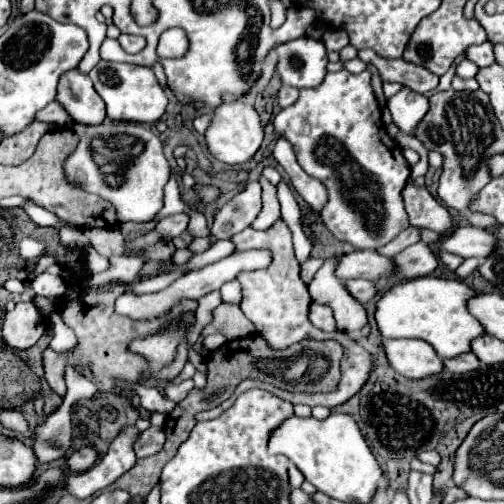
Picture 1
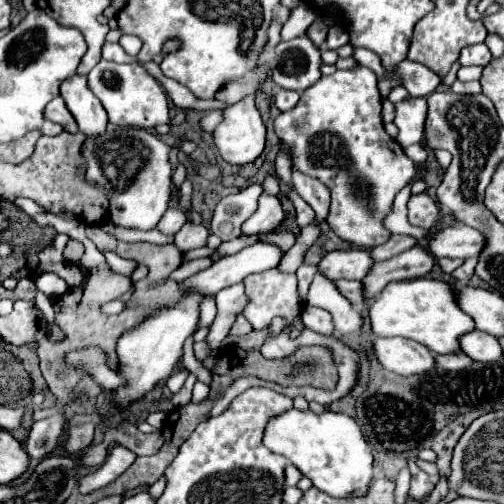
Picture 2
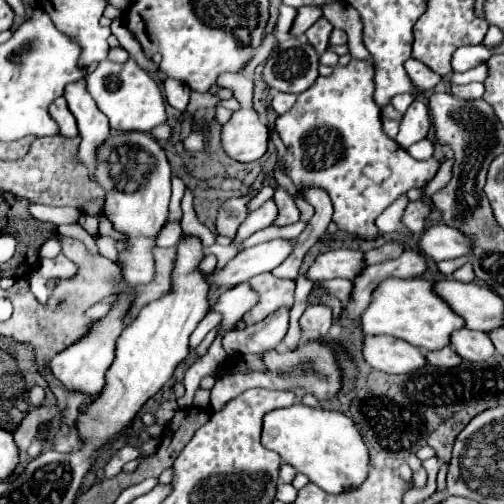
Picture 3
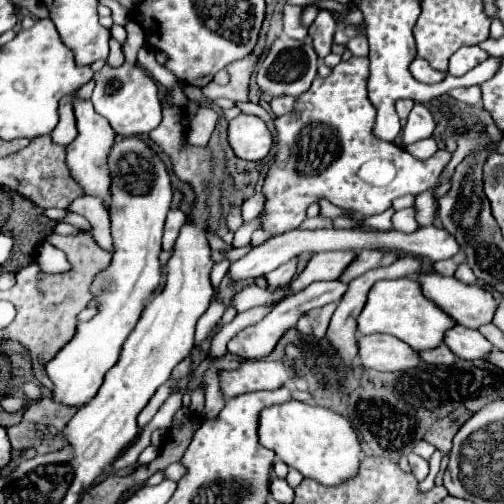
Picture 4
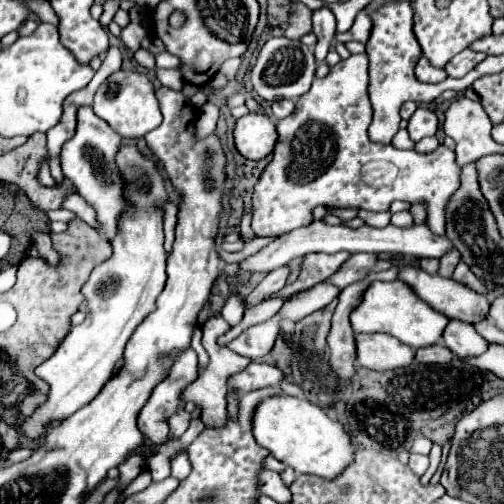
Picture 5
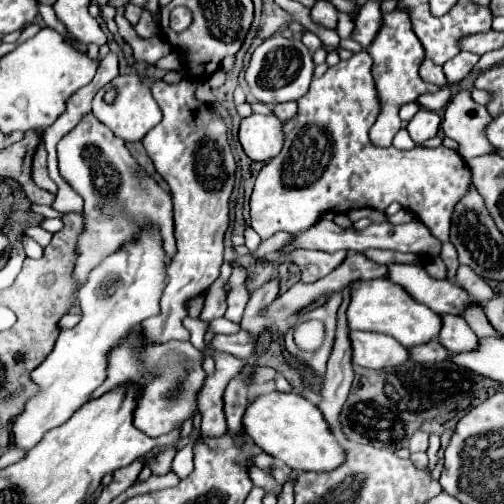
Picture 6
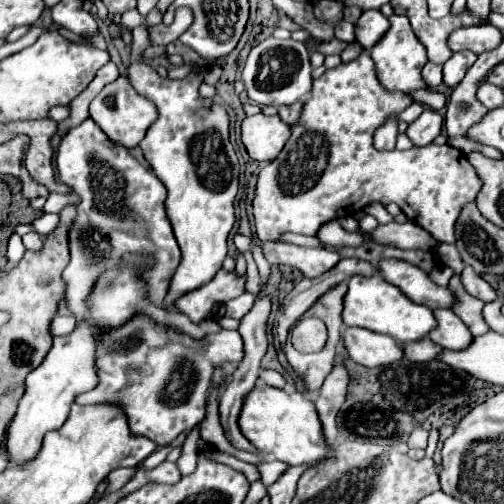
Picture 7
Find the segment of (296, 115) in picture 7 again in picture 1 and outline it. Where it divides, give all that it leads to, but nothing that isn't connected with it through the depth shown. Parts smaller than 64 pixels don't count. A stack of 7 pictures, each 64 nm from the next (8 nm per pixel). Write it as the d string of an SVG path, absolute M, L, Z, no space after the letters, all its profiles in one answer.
M282 86L282 88L278 90L278 104L280 104L280 108L292 106L296 100L298 100L298 90L296 90L296 88L292 88L292 86Z

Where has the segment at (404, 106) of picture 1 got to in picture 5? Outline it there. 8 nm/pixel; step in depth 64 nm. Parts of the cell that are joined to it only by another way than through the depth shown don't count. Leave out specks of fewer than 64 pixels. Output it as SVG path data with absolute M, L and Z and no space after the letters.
M418 106L418 110L408 120L408 134L414 142L420 142L426 136L434 136L438 130L438 118L428 106Z

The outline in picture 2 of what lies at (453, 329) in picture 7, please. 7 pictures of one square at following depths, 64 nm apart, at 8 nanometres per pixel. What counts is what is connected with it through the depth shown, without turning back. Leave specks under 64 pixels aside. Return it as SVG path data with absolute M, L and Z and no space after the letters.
M472 330L460 336L460 350L476 362L492 362L502 356L498 340L480 330Z

